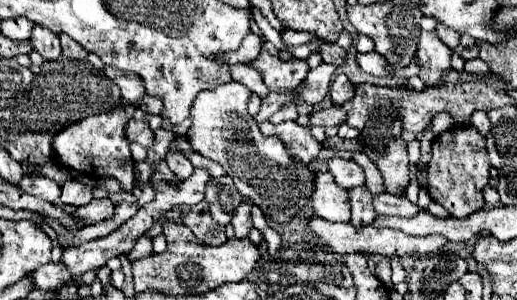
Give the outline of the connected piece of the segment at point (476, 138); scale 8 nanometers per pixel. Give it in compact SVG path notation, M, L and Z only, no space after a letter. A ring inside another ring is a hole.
M454 125L438 135L432 143L432 161L428 163L428 193L434 201L444 205L450 215L466 217L484 207L482 189L490 181L490 161L484 137L472 125Z

